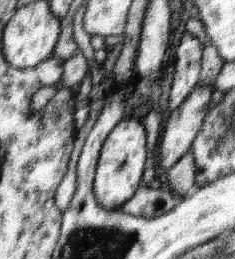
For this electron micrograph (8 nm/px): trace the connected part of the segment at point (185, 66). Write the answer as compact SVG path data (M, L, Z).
M190 32L184 33L175 52L175 72L171 94L169 94L169 112L173 113L195 89L200 80L202 65L202 43Z

